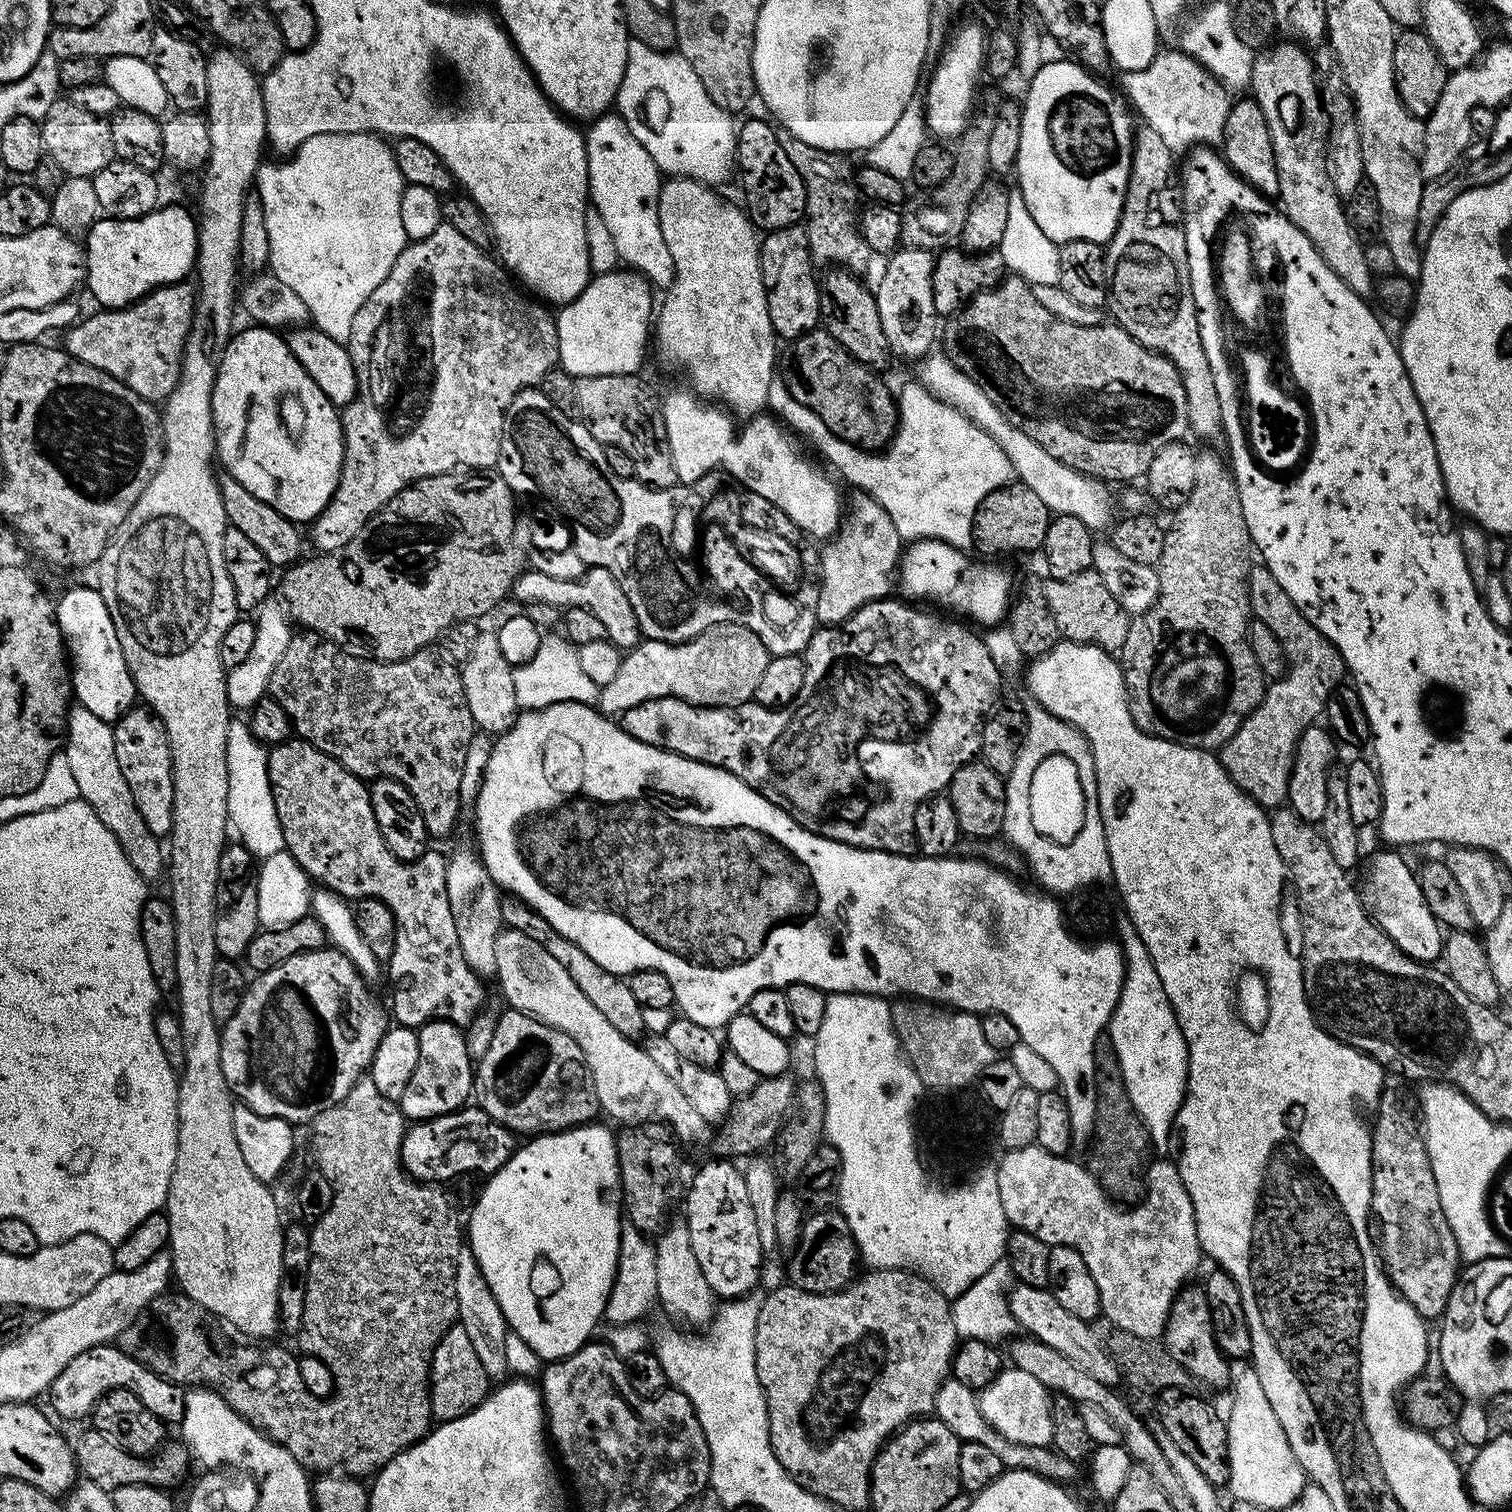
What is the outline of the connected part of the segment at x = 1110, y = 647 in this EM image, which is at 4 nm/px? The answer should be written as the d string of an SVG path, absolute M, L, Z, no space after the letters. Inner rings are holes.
M1093 567L1082 574L1074 574L1074 578L1045 579L1044 593L1050 614L1054 614L1054 622L1058 622L1058 630L1065 641L1089 644L1109 654L1119 653L1122 642L1126 642L1130 616L1110 594Z

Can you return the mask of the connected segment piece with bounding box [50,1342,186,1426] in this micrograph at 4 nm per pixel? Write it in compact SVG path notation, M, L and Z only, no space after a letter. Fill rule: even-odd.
M115 1343L95 1345L85 1353L78 1354L69 1365L66 1366L51 1386L52 1396L51 1411L65 1416L68 1420L80 1420L91 1417L92 1408L98 1402L98 1398L105 1396L116 1388L125 1388L133 1392L165 1426L179 1425L184 1414L185 1389L179 1384L154 1374L142 1362L130 1358Z

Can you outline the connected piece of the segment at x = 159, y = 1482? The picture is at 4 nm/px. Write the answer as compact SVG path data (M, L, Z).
M87 1430L80 1436L80 1441L75 1441L76 1467L79 1475L85 1480L94 1482L94 1486L102 1486L102 1490L113 1492L118 1486L131 1484L153 1484L156 1488L172 1490L175 1484L184 1480L188 1472L190 1452L183 1443L165 1443L160 1451L145 1458L130 1454L122 1446L118 1446L101 1432Z

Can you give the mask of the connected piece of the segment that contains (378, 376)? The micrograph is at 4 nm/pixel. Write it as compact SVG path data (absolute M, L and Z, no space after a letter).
M441 222L438 230L430 234L430 238L413 240L405 244L390 274L386 274L382 286L378 286L378 290L374 290L374 294L370 294L366 302L362 302L362 310L354 314L354 326L346 347L354 362L358 391L356 391L356 397L349 404L343 405L340 412L340 429L344 435L344 461L340 471L340 481L326 510L322 510L322 514L310 524L312 540L317 544L320 552L337 552L339 548L346 546L346 542L350 542L350 538L354 538L354 534L358 534L358 530L366 526L368 519L386 502L390 502L390 498L394 498L394 494L398 494L407 484L434 474L455 472L459 468L464 470L495 469L500 457L504 415L510 402L523 388L537 387L541 383L539 380L552 367L555 369L559 365L555 315L551 311L548 313L549 309L543 303L529 299L514 283L513 277L505 271L499 259L492 257L491 260L483 252L484 250L481 245L470 242L470 238L465 238L460 231L454 230L454 226Z

